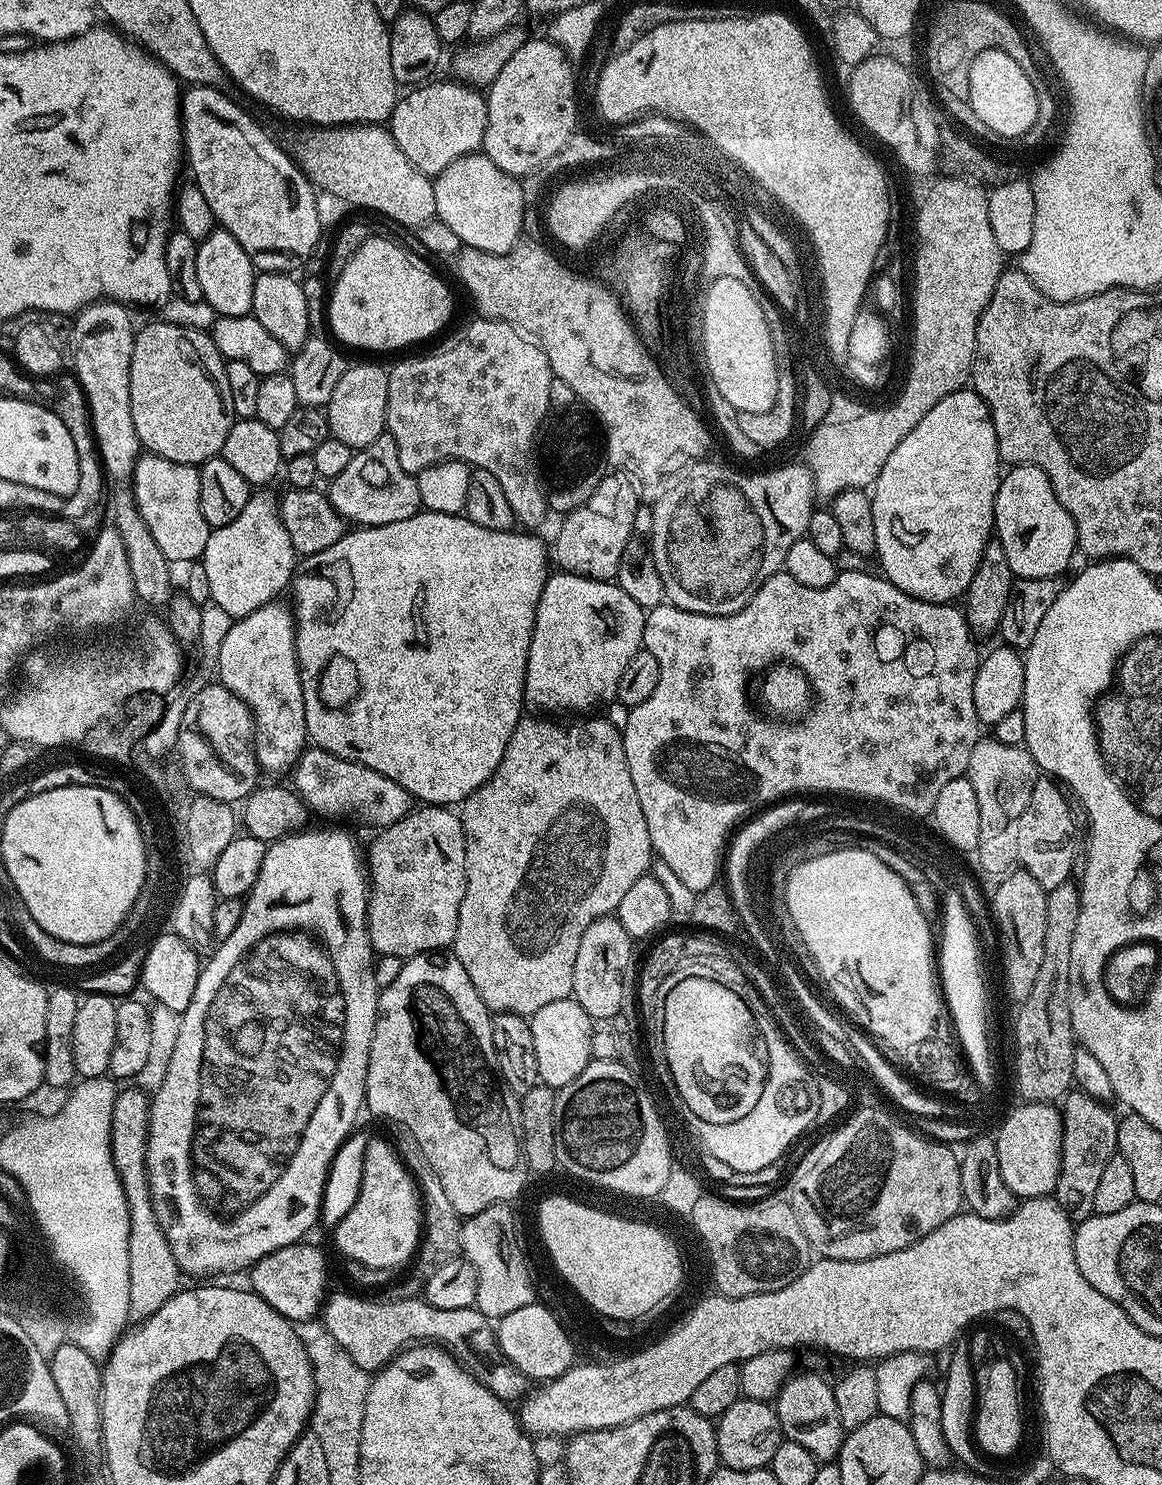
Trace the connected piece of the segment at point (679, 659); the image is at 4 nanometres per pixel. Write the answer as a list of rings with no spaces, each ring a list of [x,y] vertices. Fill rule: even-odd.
[[[781,570],[774,573],[770,578],[766,578],[766,582],[762,582],[762,586],[756,591],[754,598],[750,598],[750,602],[746,602],[746,606],[742,606],[742,610],[738,610],[729,616],[707,616],[706,614],[698,614],[697,612],[687,612],[667,602],[659,604],[656,608],[647,609],[644,617],[643,647],[648,649],[650,654],[654,655],[658,660],[658,686],[655,687],[654,694],[646,699],[646,702],[641,702],[638,706],[628,709],[628,717],[624,725],[622,725],[624,749],[626,750],[626,762],[630,766],[630,778],[634,778],[634,790],[638,790],[638,802],[642,802],[642,814],[646,814],[646,826],[650,830],[652,851],[659,858],[661,863],[670,866],[670,870],[674,870],[674,874],[678,874],[678,879],[681,880],[684,885],[690,886],[690,890],[698,894],[702,890],[706,890],[710,885],[717,883],[718,877],[722,872],[722,861],[725,859],[730,837],[749,819],[749,817],[761,810],[767,809],[769,807],[767,804],[772,804],[775,800],[779,800],[780,802],[785,798],[792,798],[797,794],[804,794],[800,792],[808,791],[849,792],[852,796],[865,796],[868,800],[881,800],[884,804],[893,804],[894,807],[901,808],[902,811],[909,812],[912,816],[925,816],[925,818],[928,818],[931,817],[934,806],[938,802],[938,794],[942,794],[942,786],[946,786],[946,782],[954,782],[954,778],[958,778],[967,773],[967,767],[970,763],[970,754],[973,753],[975,744],[982,738],[982,732],[980,732],[982,731],[982,725],[978,718],[978,714],[974,710],[974,678],[978,674],[978,666],[982,659],[982,652],[976,649],[976,643],[978,643],[977,637],[966,622],[963,611],[961,611],[955,603],[935,604],[934,602],[919,600],[910,594],[906,594],[902,590],[898,590],[898,586],[894,586],[890,581],[884,579],[883,575],[875,575],[876,576],[871,576],[868,570],[861,570],[858,572],[837,571],[834,582],[830,582],[830,586],[826,586],[825,588],[811,588],[810,586],[802,586],[802,582],[794,582],[794,578],[790,578],[788,572]],[[777,662],[787,662],[791,664],[792,667],[799,668],[808,680],[808,685],[812,687],[814,703],[811,705],[807,715],[799,722],[773,722],[763,715],[760,715],[761,717],[755,716],[755,714],[752,713],[751,706],[748,705],[748,683],[751,682],[752,675],[754,675],[754,680],[757,674],[763,673],[765,669]]]

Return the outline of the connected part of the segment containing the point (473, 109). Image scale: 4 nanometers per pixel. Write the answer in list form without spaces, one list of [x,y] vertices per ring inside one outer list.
[[[433,79],[425,82],[397,99],[392,117],[386,121],[387,127],[392,133],[394,142],[398,142],[398,150],[406,154],[406,158],[422,174],[429,178],[440,175],[446,166],[450,166],[458,158],[479,153],[484,147],[484,135],[486,134],[486,114],[488,113],[488,101],[483,91],[477,90],[473,85],[457,82],[455,79]]]

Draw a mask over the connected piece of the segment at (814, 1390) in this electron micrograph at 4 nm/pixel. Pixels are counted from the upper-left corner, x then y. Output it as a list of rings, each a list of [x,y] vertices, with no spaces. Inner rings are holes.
[[[798,1372],[784,1381],[774,1401],[783,1439],[798,1442],[798,1446],[810,1450],[817,1462],[835,1461],[840,1455],[846,1429],[839,1417],[833,1385],[827,1384],[816,1372]]]

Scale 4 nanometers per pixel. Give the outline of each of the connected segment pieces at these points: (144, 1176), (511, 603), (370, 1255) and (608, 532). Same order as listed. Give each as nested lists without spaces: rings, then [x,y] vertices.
[[[136,1088],[117,1091],[112,1115],[112,1157],[120,1175],[122,1190],[126,1194],[130,1214],[130,1306],[128,1315],[133,1321],[143,1322],[153,1316],[171,1296],[181,1291],[182,1273],[170,1250],[170,1242],[158,1222],[156,1200],[148,1181],[148,1119],[149,1093]]]
[[[421,510],[415,512],[410,518],[402,518],[402,522],[390,522],[382,526],[357,527],[355,530],[345,531],[343,538],[334,542],[326,550],[322,550],[318,555],[311,557],[308,564],[295,573],[290,585],[292,592],[291,603],[294,605],[294,623],[296,625],[296,657],[300,663],[300,681],[302,682],[302,694],[304,695],[304,705],[306,706],[306,730],[308,740],[315,747],[326,750],[330,754],[338,754],[338,758],[343,760],[356,760],[360,764],[370,766],[370,770],[378,770],[378,774],[386,774],[386,778],[394,778],[398,786],[402,786],[417,801],[428,806],[460,806],[467,796],[474,794],[474,790],[481,788],[485,782],[498,770],[502,762],[502,754],[506,754],[506,742],[510,742],[510,734],[518,726],[518,722],[525,715],[526,697],[524,695],[524,679],[526,678],[526,662],[530,654],[530,642],[532,641],[532,631],[535,626],[535,612],[538,606],[539,596],[542,594],[543,586],[550,575],[548,568],[550,564],[550,552],[544,549],[542,541],[536,534],[529,534],[524,530],[513,530],[511,532],[499,532],[498,530],[486,530],[486,526],[478,526],[473,520],[468,519],[464,514],[442,514],[441,512],[430,512]]]
[[[369,1139],[365,1162],[362,1167],[361,1189],[350,1212],[334,1227],[336,1248],[345,1261],[362,1262],[362,1266],[374,1266],[395,1270],[411,1261],[420,1247],[422,1237],[422,1197],[418,1191],[416,1177],[409,1171],[403,1155],[392,1144],[384,1140]]]
[[[611,474],[605,475],[603,479],[601,479],[601,482],[598,487],[596,487],[595,490],[592,491],[591,498],[584,503],[584,505],[581,508],[575,508],[573,512],[567,513],[563,517],[564,520],[560,524],[560,529],[556,532],[556,552],[554,548],[554,560],[556,563],[556,560],[558,563],[560,563],[559,567],[563,569],[563,571],[566,572],[572,572],[574,575],[582,575],[585,576],[588,579],[594,579],[594,580],[602,580],[602,581],[615,581],[617,579],[618,573],[621,571],[620,563],[624,560],[624,551],[628,548],[628,539],[632,536],[632,527],[636,524],[636,511],[639,510],[640,505],[642,505],[642,500],[639,496],[636,495],[635,486],[633,484],[633,481],[628,478],[628,476],[624,474],[612,474],[616,476],[611,476]]]

